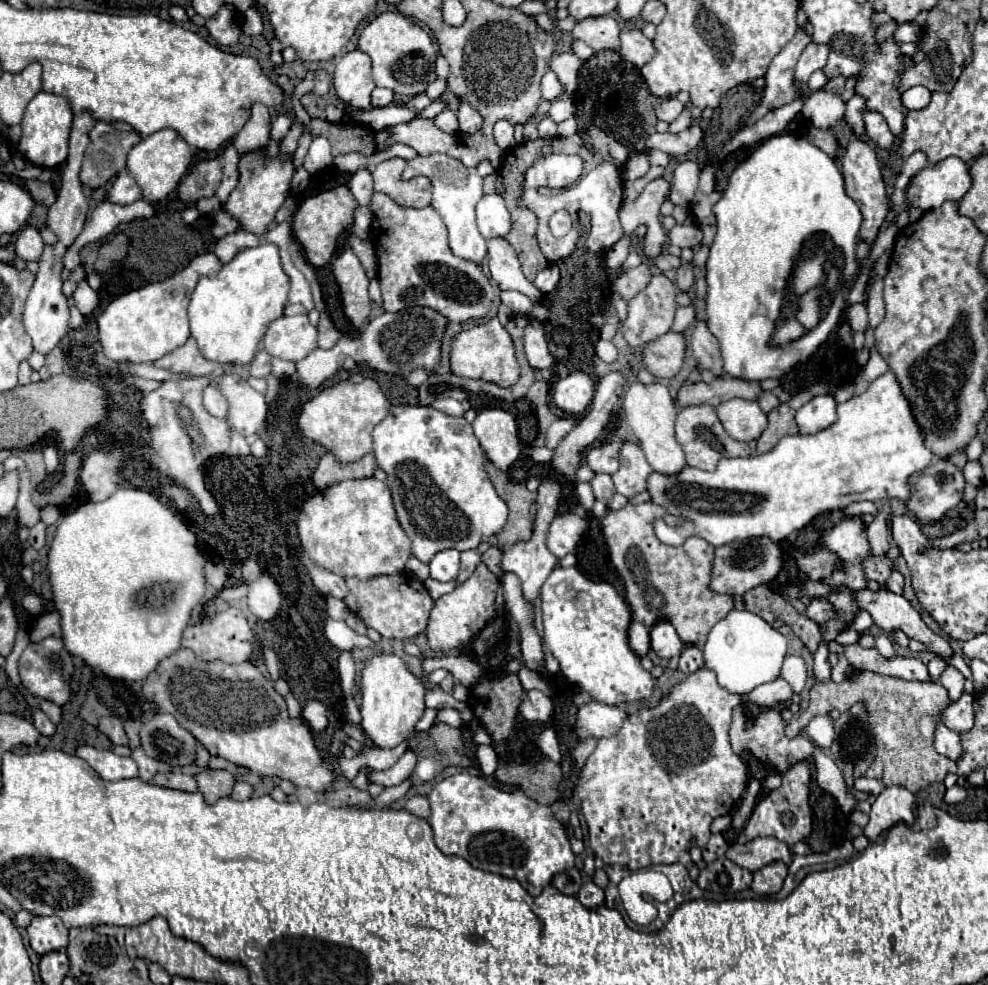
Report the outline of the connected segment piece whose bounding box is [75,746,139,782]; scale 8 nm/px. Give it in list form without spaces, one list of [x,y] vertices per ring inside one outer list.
[[[79,746],[75,752],[79,758],[83,758],[103,780],[117,782],[125,778],[137,778],[139,770],[133,758],[117,756],[111,750],[97,750],[93,746]]]

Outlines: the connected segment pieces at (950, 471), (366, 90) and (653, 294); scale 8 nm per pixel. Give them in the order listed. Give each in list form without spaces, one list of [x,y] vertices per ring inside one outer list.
[[[935,458],[921,474],[917,474],[917,478],[909,478],[911,496],[905,500],[905,506],[909,514],[913,514],[919,522],[941,520],[949,510],[953,510],[961,502],[963,486],[965,486],[963,472],[957,466],[953,466],[949,460]]]
[[[361,50],[347,52],[335,66],[333,86],[343,102],[357,110],[369,110],[371,92],[375,88],[371,78],[371,58]]]
[[[658,274],[652,277],[644,291],[628,301],[627,318],[622,323],[622,331],[635,354],[641,354],[643,344],[647,344],[647,342],[651,342],[671,330],[673,316],[675,316],[675,294],[677,294],[675,284],[664,274]]]

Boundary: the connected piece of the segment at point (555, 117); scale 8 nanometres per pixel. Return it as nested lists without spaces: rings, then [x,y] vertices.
[[[557,100],[557,102],[551,104],[547,116],[549,116],[553,122],[559,124],[559,122],[571,118],[573,112],[575,112],[575,104],[573,104],[573,100]]]

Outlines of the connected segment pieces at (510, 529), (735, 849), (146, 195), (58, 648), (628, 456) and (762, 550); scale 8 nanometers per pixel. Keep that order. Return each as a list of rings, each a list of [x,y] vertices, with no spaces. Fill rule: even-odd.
[[[491,462],[485,464],[485,470],[489,472],[489,478],[497,490],[497,494],[505,500],[509,506],[509,520],[499,532],[497,546],[513,546],[517,542],[529,540],[531,534],[531,522],[529,522],[529,508],[533,500],[537,498],[535,492],[529,492],[525,482],[513,482],[507,472],[497,470]]]
[[[753,838],[745,844],[729,846],[725,852],[725,858],[729,858],[731,862],[735,862],[741,868],[755,872],[777,860],[791,864],[793,854],[791,854],[789,846],[777,838]]]
[[[165,128],[143,138],[139,144],[131,148],[131,152],[127,154],[127,172],[139,184],[143,200],[159,202],[177,188],[177,184],[181,182],[181,178],[187,174],[191,166],[193,156],[195,156],[195,150],[175,130]]]
[[[45,638],[43,642],[37,644],[29,644],[21,658],[19,658],[19,676],[23,686],[37,698],[47,698],[51,702],[55,702],[57,706],[63,706],[69,696],[69,678],[73,672],[73,660],[69,656],[69,652],[63,646],[61,638]]]
[[[625,440],[619,448],[619,470],[611,476],[615,490],[625,498],[631,498],[645,490],[645,480],[653,472],[649,462],[645,460],[639,444]]]
[[[747,538],[741,542],[725,544],[715,548],[713,558],[713,570],[711,570],[711,582],[709,588],[717,594],[745,594],[747,590],[771,582],[781,570],[781,550],[775,542],[767,538]]]

